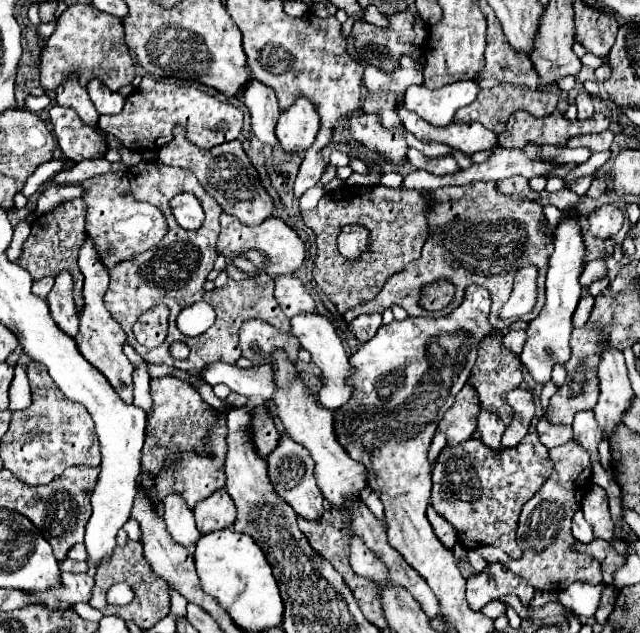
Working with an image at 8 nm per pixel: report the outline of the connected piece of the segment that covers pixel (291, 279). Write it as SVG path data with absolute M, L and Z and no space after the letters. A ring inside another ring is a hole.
M295 275L275 277L275 299L287 317L299 311L315 311L313 297Z

